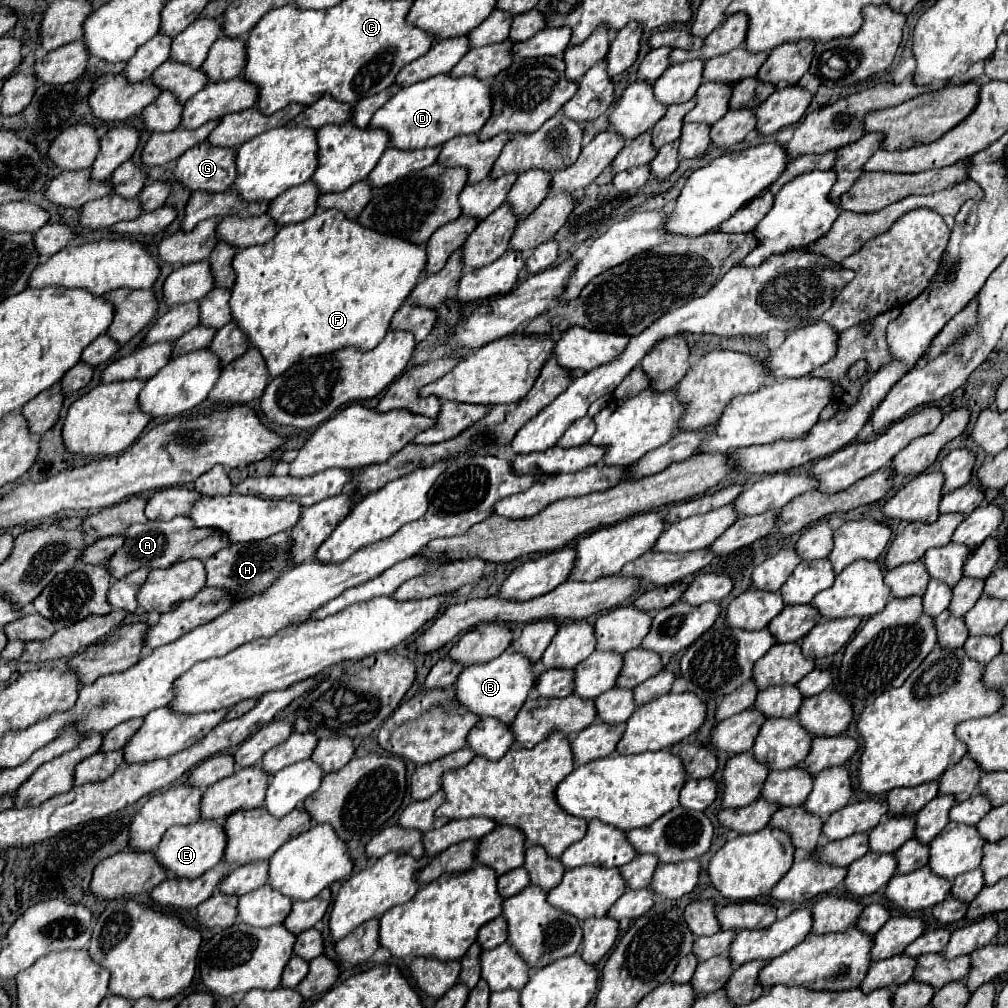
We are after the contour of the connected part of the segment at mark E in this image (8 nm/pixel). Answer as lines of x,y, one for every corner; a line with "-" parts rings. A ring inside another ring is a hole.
196,821
192,825
172,825
156,847
156,857
162,867
174,877
200,877
224,857
224,821

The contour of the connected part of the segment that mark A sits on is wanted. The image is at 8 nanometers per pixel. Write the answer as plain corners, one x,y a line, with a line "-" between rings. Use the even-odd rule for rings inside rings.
176,517
168,523
148,521
144,525
132,525
132,527
128,527
128,531
122,537
124,537
124,547
120,547
120,551
116,551
116,555
112,555
112,559
106,561
106,567
114,581
122,579
124,575
128,575
130,571
136,571
140,567
168,569
170,565
188,561
188,559
206,561
216,551
228,547
228,539
224,537
224,533
218,533
212,529
194,529
190,517

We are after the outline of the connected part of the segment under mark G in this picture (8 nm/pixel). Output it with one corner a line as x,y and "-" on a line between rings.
198,143
178,159
174,177
192,191
226,191
236,179
236,149

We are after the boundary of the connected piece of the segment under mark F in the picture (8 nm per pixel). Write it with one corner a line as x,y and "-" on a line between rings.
328,209
328,211
320,211
316,215
312,215
306,221
300,223
290,223
286,227
282,227
274,239
270,239
264,245
254,245
248,249
240,249
234,257
234,271
238,273
236,283
232,287
232,297
230,297
230,309
232,309
232,317
238,323
238,327
248,335
252,347
260,349
260,353
266,359
266,367
270,371
272,377
284,373
288,367
292,367
294,363
298,363
300,359
308,359
314,355
322,355
322,353
330,353
342,347
360,347
362,351
370,351
374,349
386,335
392,315
396,313
396,309
400,309
400,305
408,299
410,291
414,289
414,285
418,283
420,275
424,273
426,267
426,247
424,245
416,245
416,243
408,243
406,239
396,239
392,235
380,235
378,231
368,231
368,227
360,225
356,219
348,219
342,211
336,209

